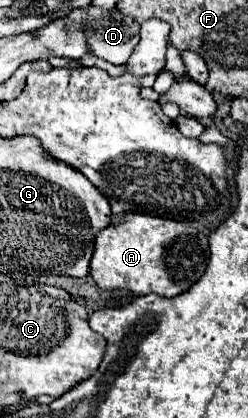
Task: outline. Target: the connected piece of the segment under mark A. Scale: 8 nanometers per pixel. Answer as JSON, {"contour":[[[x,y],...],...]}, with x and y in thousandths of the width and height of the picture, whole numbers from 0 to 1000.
{"contour":[[[540,512],[524,526],[444,536],[387,565],[363,660],[419,694],[524,694],[540,708],[637,703],[702,713],[750,699],[831,646],[839,569],[782,541],[718,526]]]}

